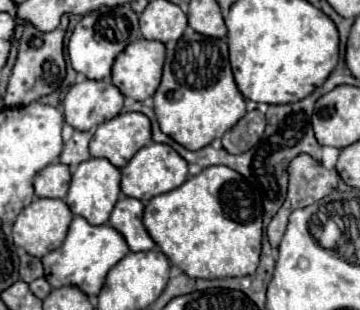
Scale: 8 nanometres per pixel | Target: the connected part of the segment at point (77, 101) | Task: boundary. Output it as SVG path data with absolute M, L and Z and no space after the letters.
M110 80L76 82L64 96L64 118L76 130L92 130L120 114L122 92Z

